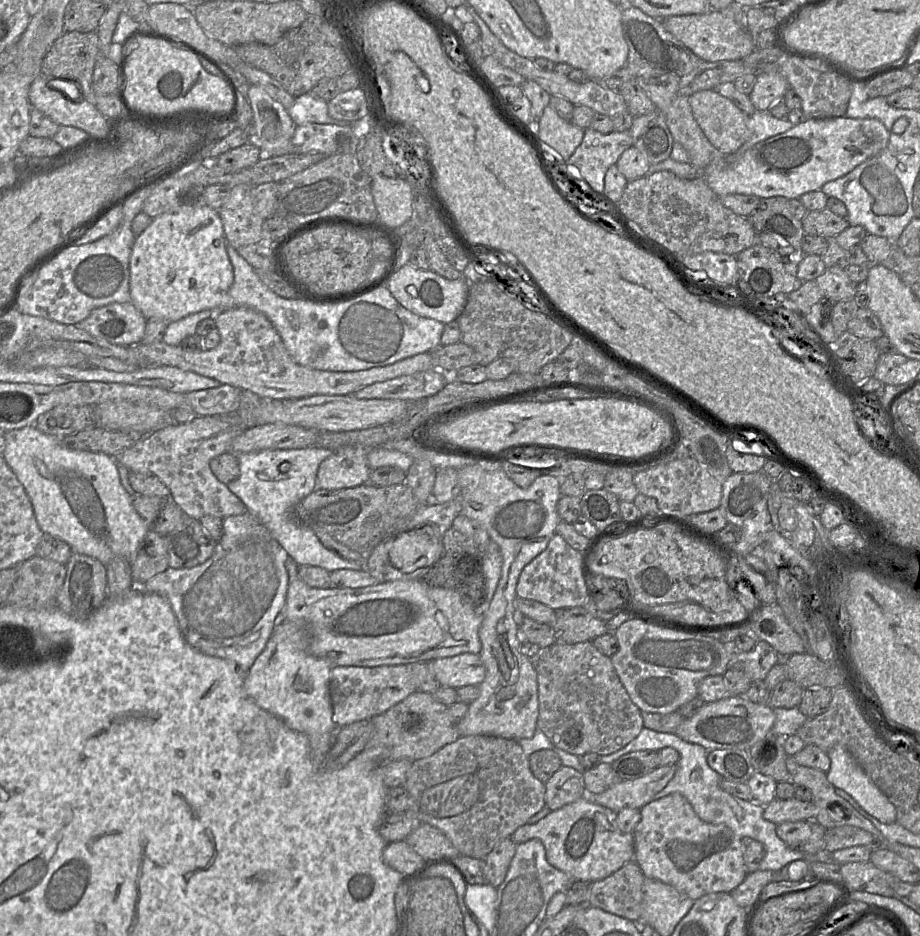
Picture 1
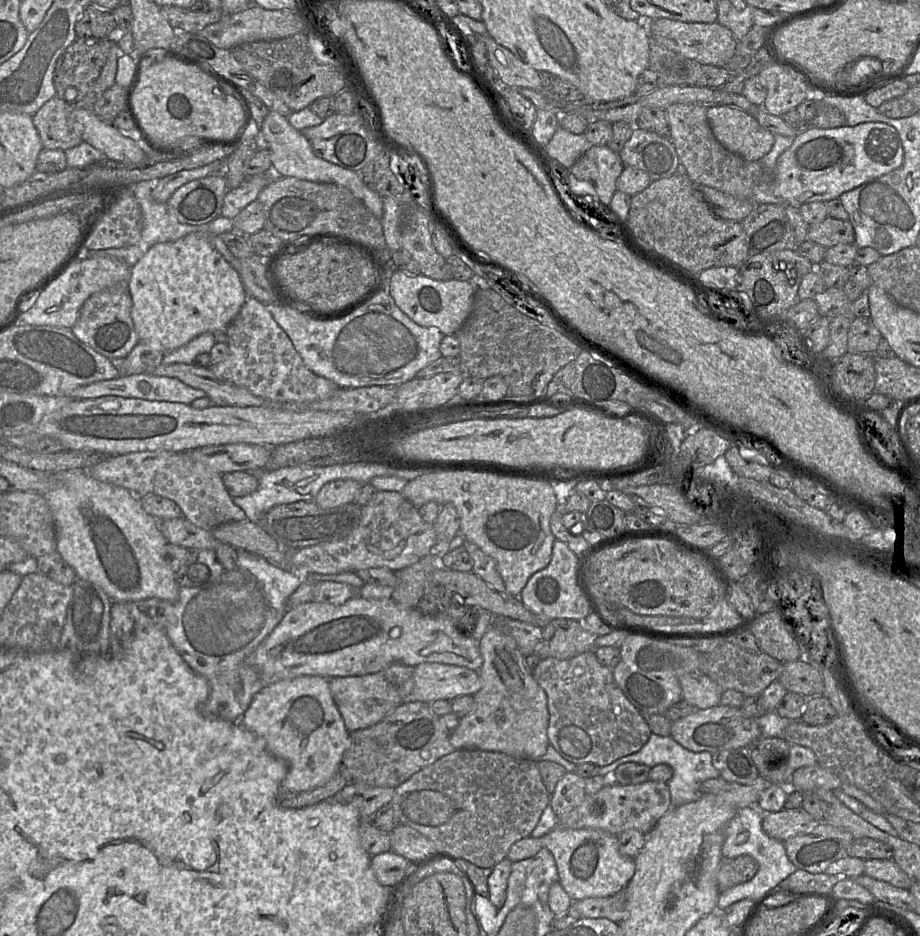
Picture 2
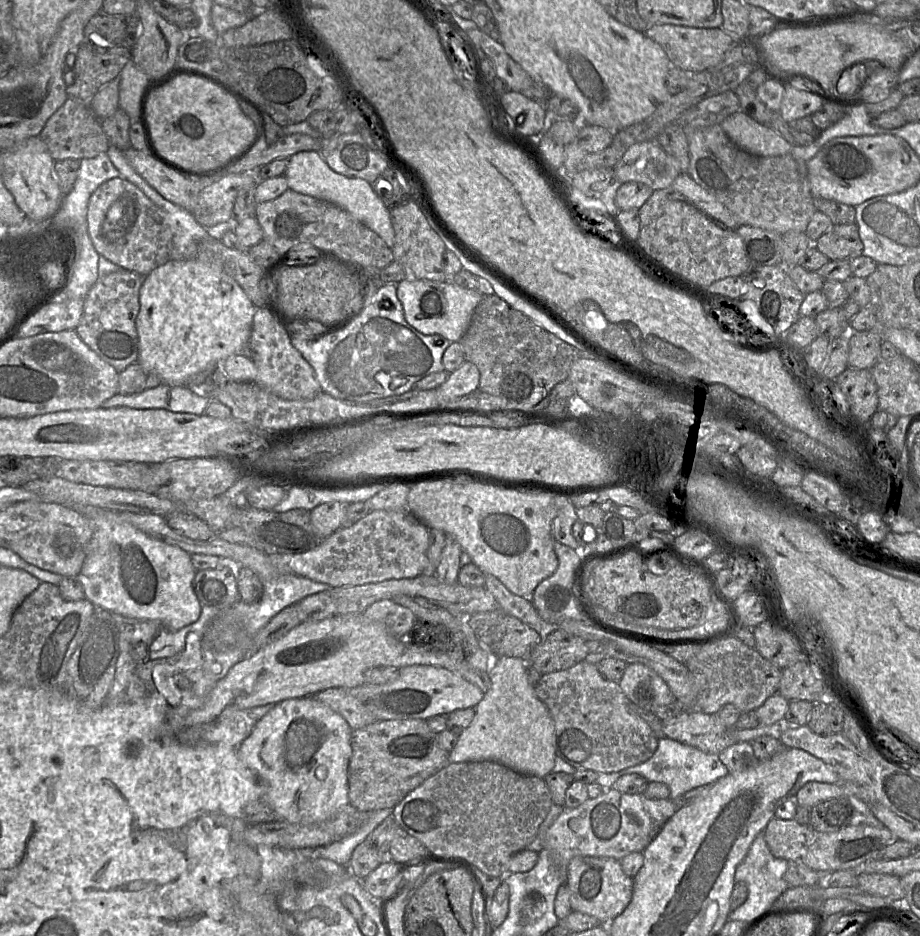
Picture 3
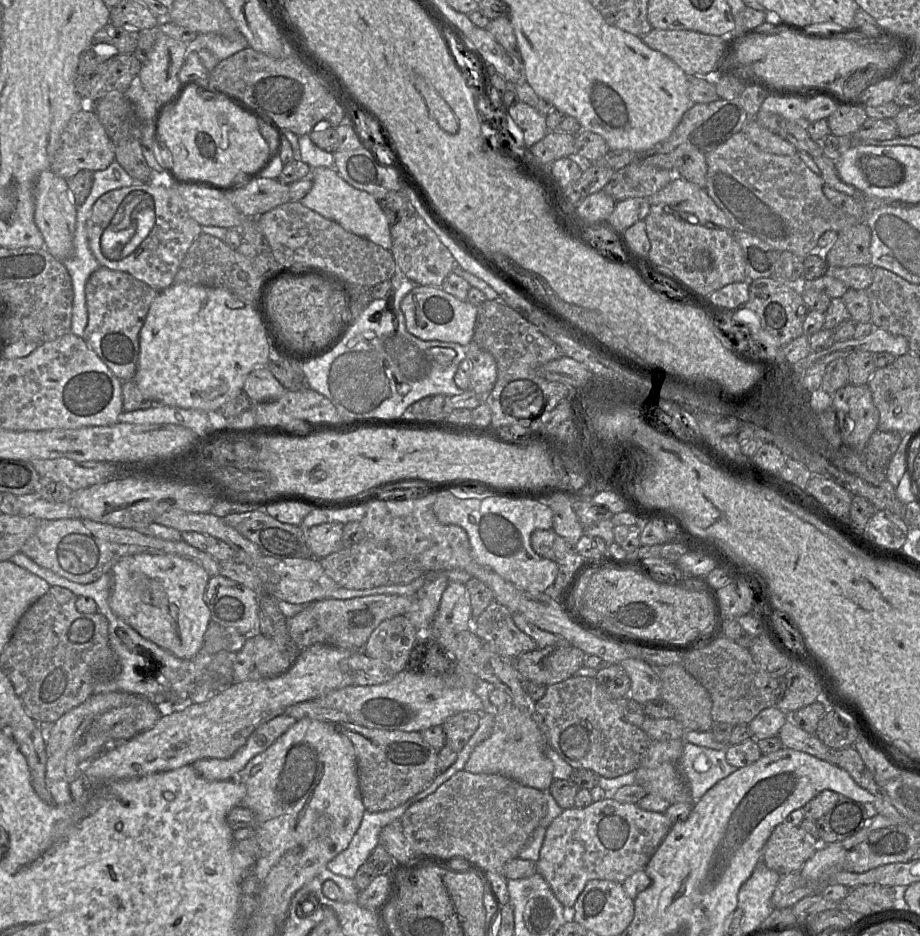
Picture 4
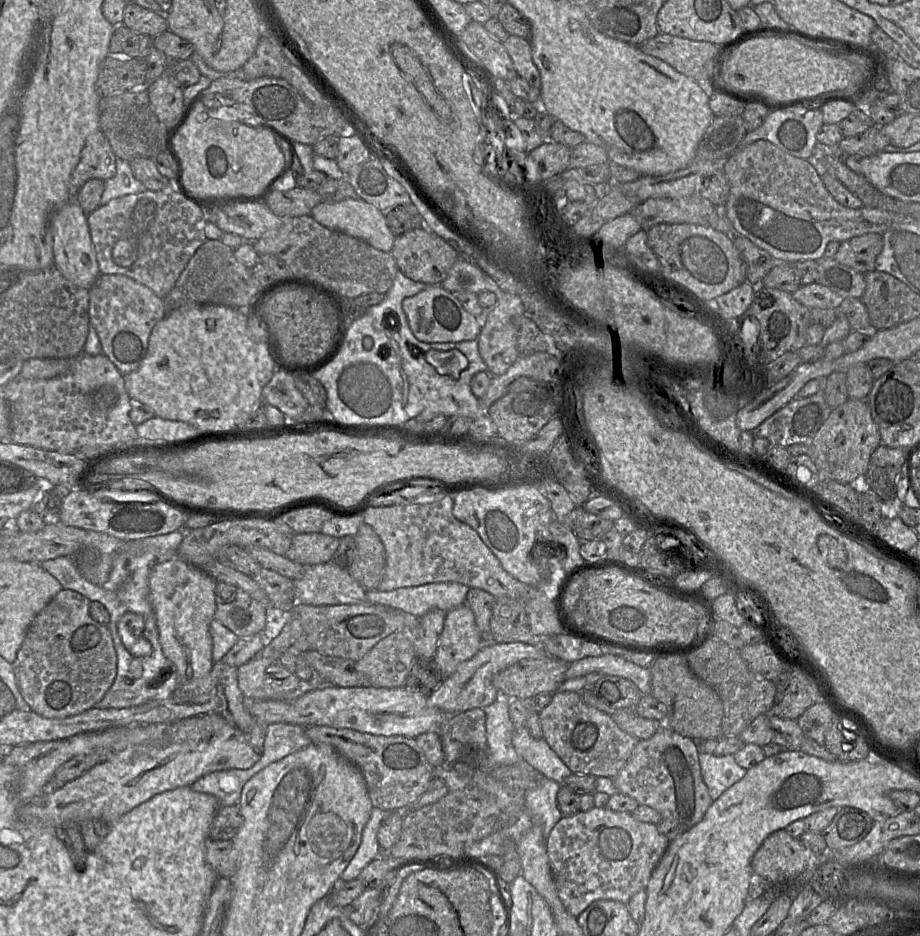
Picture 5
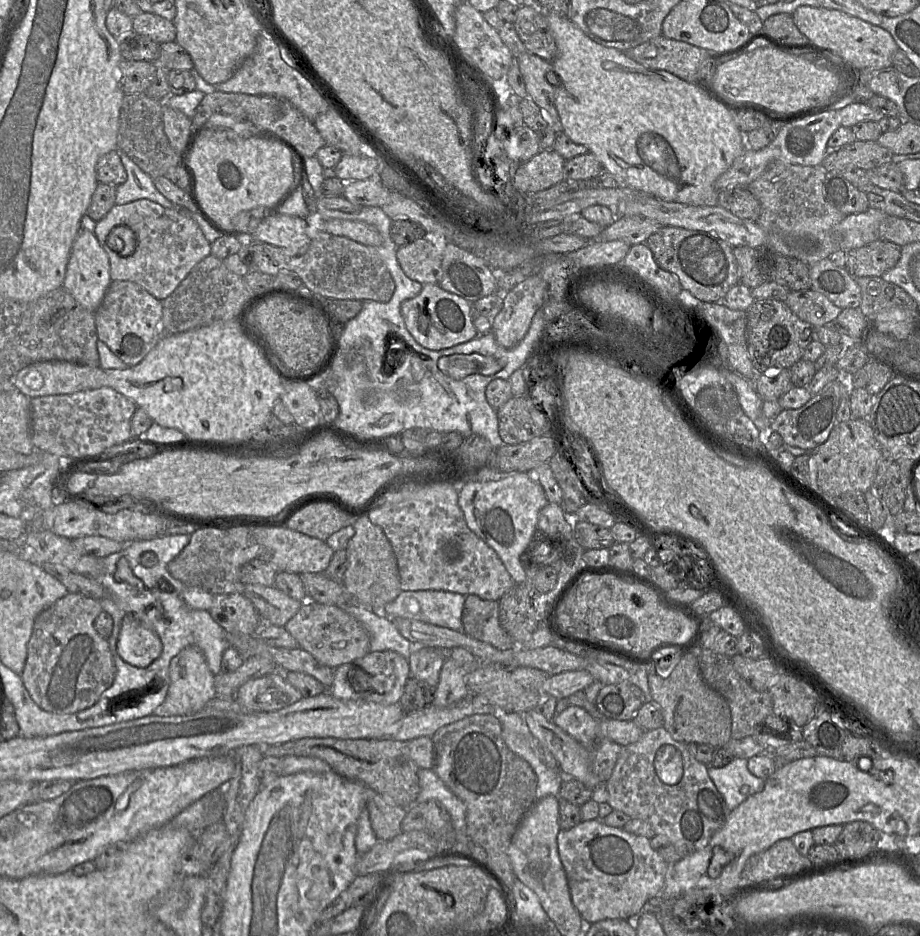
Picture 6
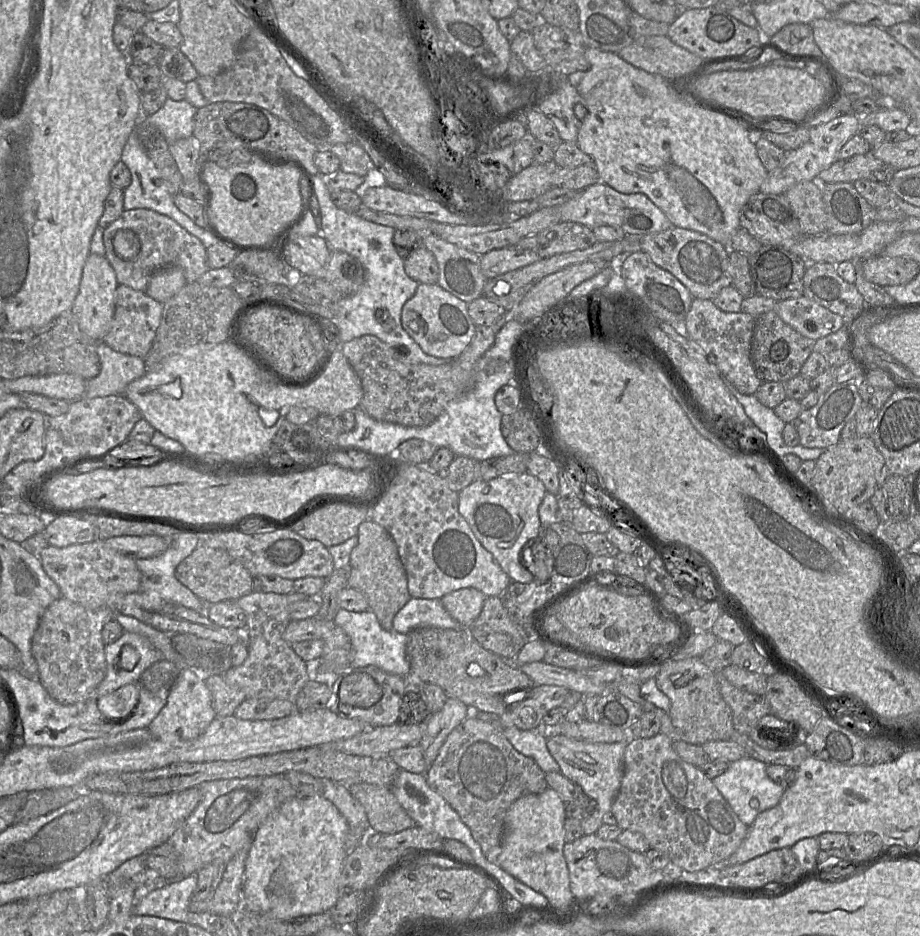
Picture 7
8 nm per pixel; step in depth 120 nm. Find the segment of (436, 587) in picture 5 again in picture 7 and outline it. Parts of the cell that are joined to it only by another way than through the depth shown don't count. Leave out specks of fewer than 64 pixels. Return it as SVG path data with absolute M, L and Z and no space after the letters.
M413 598L396 614L394 630L402 634L422 627L460 630L463 626L446 611L441 599Z

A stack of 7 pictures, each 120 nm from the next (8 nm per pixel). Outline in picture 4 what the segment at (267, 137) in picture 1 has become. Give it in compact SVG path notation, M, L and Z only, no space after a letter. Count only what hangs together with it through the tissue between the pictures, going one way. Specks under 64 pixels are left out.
M312 168L311 180L310 191L300 201L304 206L338 223L346 231L391 251L390 224L379 201L373 195L351 186L334 168Z

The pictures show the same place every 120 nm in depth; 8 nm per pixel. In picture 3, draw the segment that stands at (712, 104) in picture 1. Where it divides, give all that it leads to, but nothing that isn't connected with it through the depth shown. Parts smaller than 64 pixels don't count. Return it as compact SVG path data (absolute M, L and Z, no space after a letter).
M742 110L726 117L721 128L741 150L763 157L783 156L792 145L772 128L757 122Z

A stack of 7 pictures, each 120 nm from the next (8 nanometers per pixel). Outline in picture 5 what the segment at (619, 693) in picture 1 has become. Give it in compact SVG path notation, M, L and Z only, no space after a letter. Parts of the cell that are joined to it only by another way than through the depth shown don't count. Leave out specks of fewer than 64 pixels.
M559 692L539 712L543 739L573 774L614 778L630 758L639 742L621 730L604 712L586 704L579 693Z

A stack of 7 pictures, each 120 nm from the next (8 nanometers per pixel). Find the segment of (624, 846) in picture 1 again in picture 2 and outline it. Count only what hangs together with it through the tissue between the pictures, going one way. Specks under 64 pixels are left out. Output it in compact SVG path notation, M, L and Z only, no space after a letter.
M557 826L544 836L528 836L516 841L507 857L511 862L521 861L535 856L543 847L552 853L559 881L573 901L612 896L625 889L635 873L635 859L620 852L618 836L598 828L570 829Z

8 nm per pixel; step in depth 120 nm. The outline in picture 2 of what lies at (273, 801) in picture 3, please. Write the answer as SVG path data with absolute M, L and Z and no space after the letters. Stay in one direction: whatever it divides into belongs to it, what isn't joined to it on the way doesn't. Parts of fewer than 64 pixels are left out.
M299 676L264 685L240 724L256 734L270 754L287 764L282 793L310 791L326 784L340 772L343 755L350 746L349 732L331 695L328 679L321 676Z

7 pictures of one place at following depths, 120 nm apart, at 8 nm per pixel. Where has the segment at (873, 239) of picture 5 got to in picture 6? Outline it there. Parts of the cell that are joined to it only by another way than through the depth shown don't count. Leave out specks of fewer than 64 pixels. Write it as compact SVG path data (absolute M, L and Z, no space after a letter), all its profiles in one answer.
M878 239L863 247L847 251L846 268L854 277L882 277L896 266L901 246Z

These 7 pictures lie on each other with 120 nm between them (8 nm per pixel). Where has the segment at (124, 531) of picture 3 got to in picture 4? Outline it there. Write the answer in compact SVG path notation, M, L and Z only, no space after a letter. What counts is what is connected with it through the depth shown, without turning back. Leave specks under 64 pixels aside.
M175 555L125 556L112 567L109 606L146 639L181 659L199 653L211 622L205 602L209 574L196 562Z

